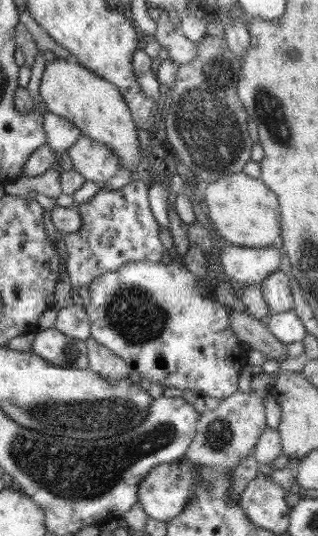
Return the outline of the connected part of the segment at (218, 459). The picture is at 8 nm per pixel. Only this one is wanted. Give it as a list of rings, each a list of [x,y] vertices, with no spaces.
[[[270,386],[264,391],[249,394],[237,389],[232,395],[221,399],[213,410],[206,409],[198,418],[194,437],[184,457],[196,466],[210,467],[210,469],[216,466],[228,469],[236,467],[242,457],[252,453],[258,436],[263,428],[267,427],[264,423],[262,398],[270,391]]]

